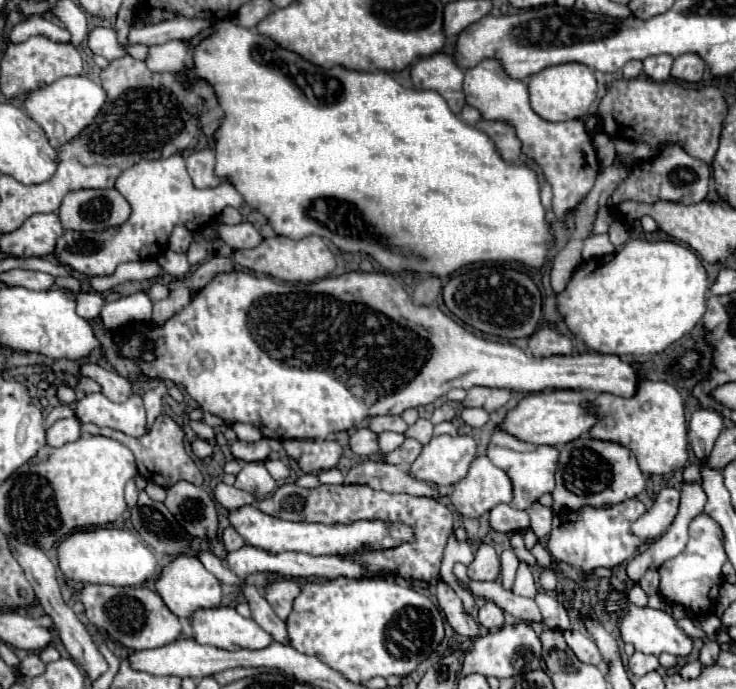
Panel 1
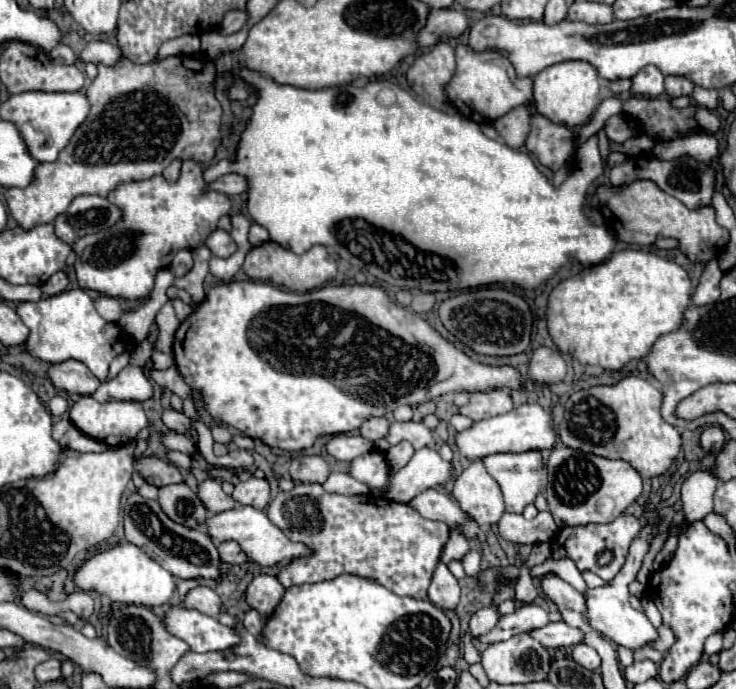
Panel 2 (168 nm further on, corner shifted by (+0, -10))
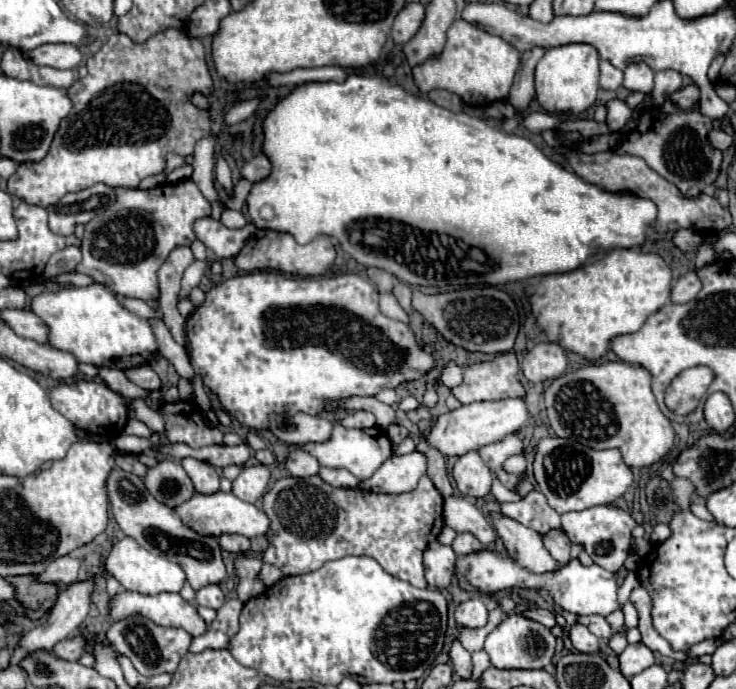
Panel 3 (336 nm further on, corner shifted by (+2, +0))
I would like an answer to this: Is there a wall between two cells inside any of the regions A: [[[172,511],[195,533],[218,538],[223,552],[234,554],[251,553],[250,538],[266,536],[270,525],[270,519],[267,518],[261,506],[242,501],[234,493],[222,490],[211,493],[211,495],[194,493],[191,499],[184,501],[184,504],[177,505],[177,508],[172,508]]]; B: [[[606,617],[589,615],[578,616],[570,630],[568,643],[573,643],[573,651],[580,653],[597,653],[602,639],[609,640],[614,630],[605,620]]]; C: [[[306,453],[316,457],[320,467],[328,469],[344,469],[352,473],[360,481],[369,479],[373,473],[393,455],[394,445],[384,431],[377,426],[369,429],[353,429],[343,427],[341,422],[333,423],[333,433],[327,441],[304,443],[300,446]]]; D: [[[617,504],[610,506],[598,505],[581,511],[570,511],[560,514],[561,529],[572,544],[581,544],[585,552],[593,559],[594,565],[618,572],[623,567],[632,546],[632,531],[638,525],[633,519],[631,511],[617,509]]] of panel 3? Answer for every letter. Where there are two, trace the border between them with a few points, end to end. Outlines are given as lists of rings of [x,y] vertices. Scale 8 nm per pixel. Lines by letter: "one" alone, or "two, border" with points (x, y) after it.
A: two, border (217, 537), (224, 533), (238, 533), (249, 538)
B: two, border (576, 622), (584, 624), (601, 639)
C: one
D: one

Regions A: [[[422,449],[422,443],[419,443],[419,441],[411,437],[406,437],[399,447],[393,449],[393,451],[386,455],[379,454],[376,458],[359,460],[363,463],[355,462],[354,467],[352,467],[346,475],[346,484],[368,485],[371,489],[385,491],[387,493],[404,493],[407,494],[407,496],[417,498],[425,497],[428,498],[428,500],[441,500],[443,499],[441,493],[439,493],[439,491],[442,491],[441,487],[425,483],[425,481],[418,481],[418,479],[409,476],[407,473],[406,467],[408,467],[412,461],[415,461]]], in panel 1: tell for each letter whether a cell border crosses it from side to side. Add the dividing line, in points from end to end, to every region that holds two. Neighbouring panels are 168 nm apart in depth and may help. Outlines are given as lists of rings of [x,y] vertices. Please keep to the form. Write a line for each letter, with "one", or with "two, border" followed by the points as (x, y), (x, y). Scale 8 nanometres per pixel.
A: two, border (375, 458), (390, 464), (405, 468)

